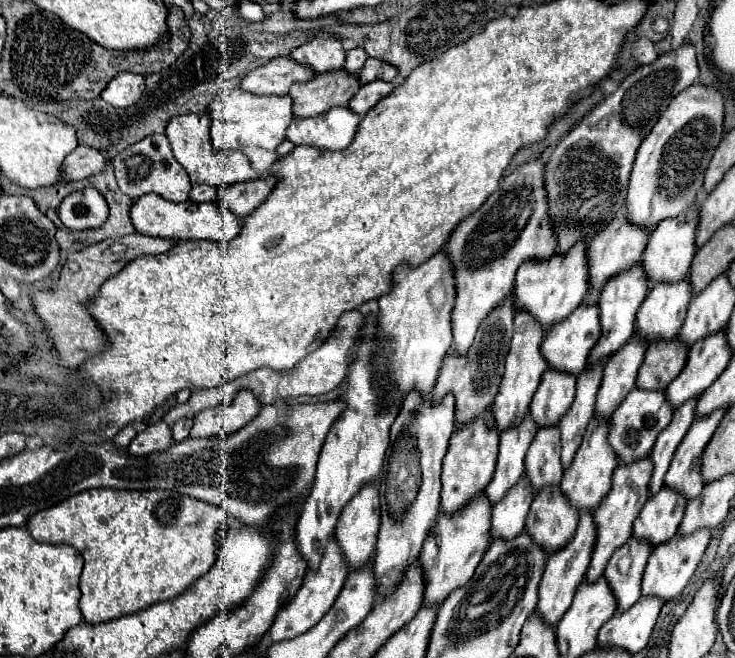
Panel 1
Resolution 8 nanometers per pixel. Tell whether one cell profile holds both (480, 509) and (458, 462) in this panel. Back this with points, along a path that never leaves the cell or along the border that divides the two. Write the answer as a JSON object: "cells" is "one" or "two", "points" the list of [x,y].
{"cells":"two","points":[[442,513],[447,516],[458,514],[467,508],[478,495],[485,493]]}

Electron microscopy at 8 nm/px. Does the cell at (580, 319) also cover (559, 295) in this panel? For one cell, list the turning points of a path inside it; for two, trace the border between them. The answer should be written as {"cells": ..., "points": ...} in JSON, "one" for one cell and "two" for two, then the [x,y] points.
{"cells":"two","points":[[546,331],[554,328],[555,324],[560,324],[569,314],[572,314],[582,305]]}

